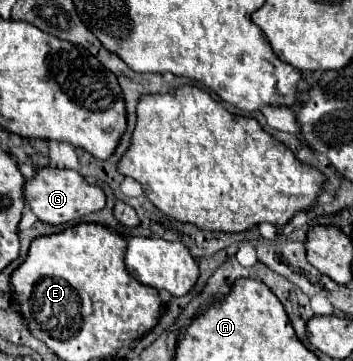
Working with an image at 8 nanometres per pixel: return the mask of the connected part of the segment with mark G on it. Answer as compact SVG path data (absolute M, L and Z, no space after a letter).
M58 167L40 169L32 179L26 181L24 195L32 213L40 221L50 223L50 225L62 225L72 219L80 219L88 213L104 209L106 205L106 193L98 185L90 185L78 171L58 169Z

